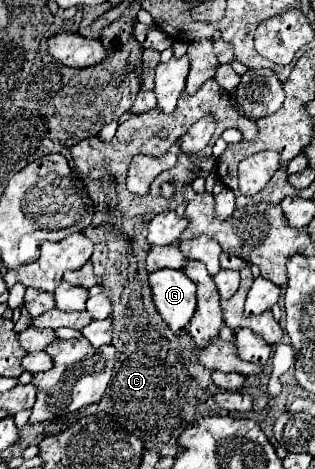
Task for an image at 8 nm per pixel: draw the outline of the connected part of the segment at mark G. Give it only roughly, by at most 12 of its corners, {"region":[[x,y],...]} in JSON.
{"region":[[182,273],[148,275],[152,301],[176,333],[196,311],[196,285]]}

